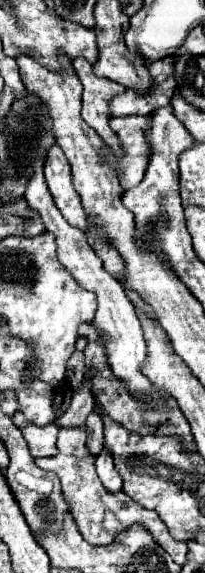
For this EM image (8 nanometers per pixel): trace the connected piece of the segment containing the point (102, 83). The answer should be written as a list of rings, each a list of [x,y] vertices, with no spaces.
[[[74,58],[72,60],[74,72],[78,74],[82,86],[84,86],[84,94],[82,94],[82,118],[86,120],[86,124],[90,128],[94,128],[98,132],[98,136],[116,150],[116,142],[118,138],[114,136],[114,132],[108,126],[110,120],[110,112],[108,112],[108,102],[112,100],[112,96],[122,94],[126,88],[118,82],[112,82],[108,78],[100,78],[92,72],[92,66],[86,58]]]

